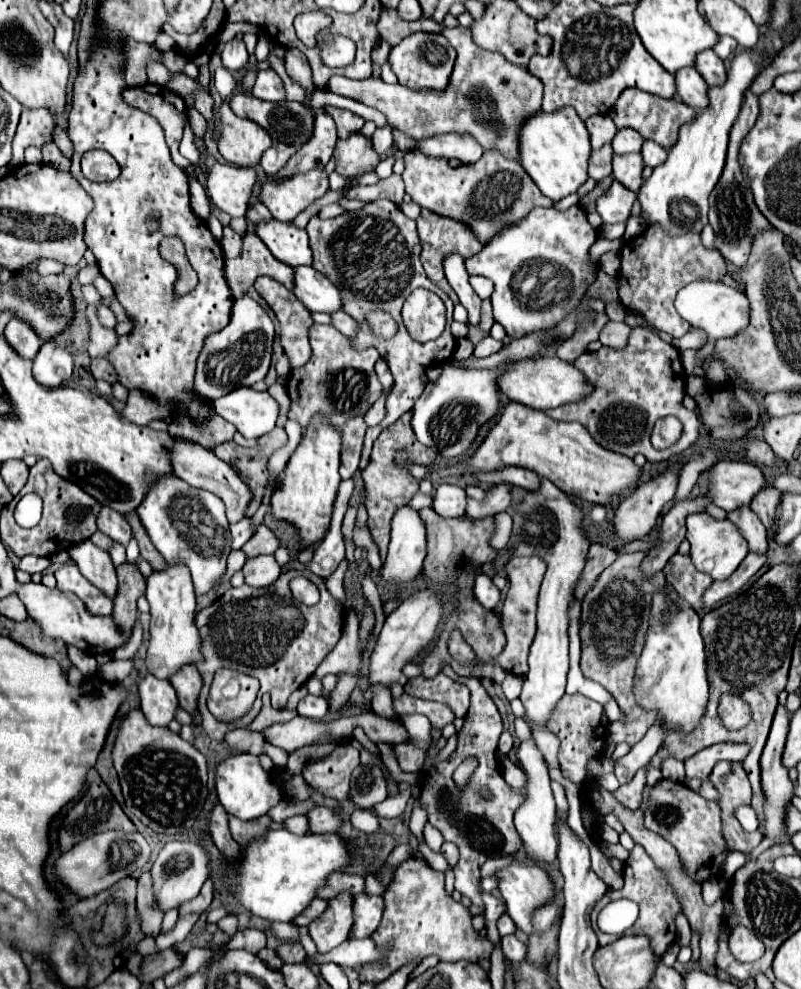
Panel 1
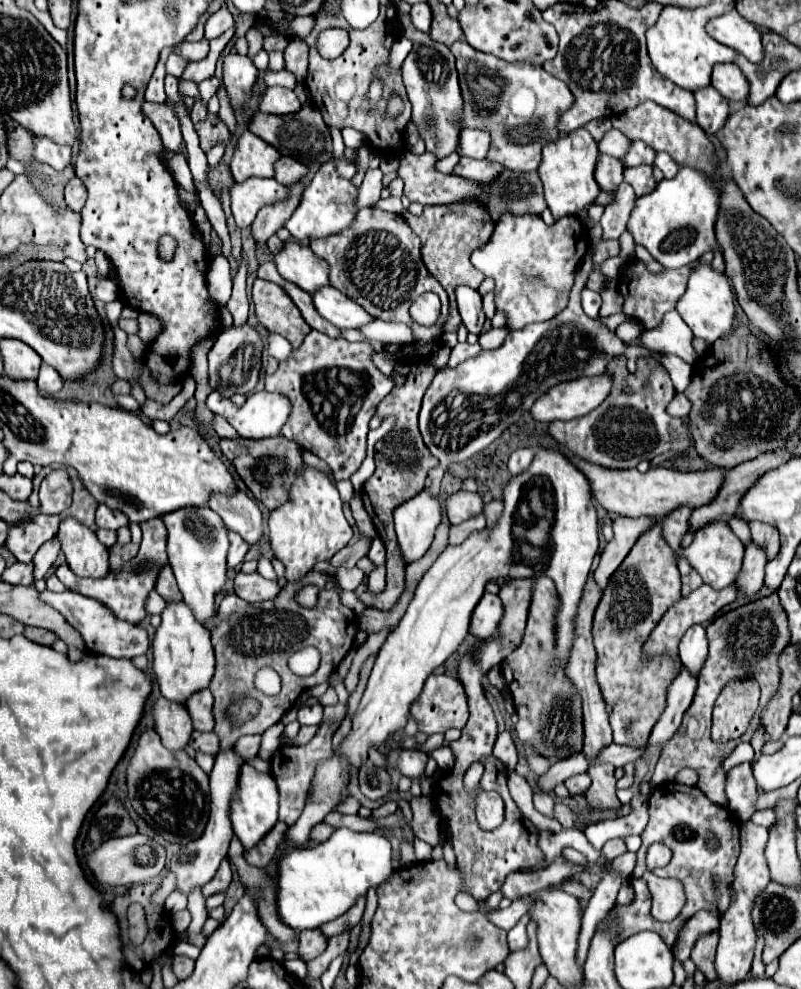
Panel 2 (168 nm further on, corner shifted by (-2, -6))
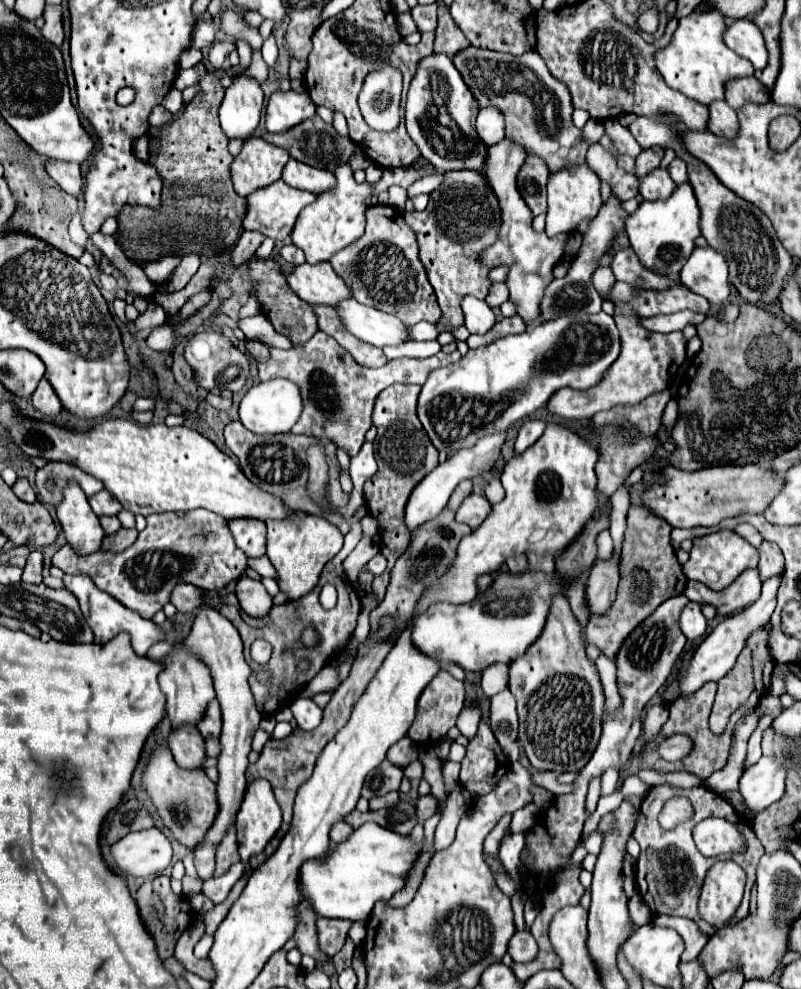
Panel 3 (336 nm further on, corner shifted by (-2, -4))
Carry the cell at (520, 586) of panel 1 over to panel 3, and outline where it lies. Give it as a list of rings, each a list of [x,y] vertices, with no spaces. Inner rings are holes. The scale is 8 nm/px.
[[[563,595],[553,597],[543,635],[527,649],[527,653],[509,665],[509,691],[517,699],[519,713],[519,743],[527,759],[539,771],[579,771],[587,765],[601,737],[601,717],[605,695],[599,673],[585,653],[585,635]]]

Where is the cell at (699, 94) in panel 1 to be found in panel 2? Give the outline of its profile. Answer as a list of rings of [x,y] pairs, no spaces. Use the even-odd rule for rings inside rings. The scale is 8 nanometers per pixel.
[[[709,85],[701,91],[693,91],[695,103],[697,103],[697,125],[707,133],[715,135],[729,117],[727,99],[719,97],[719,93]]]

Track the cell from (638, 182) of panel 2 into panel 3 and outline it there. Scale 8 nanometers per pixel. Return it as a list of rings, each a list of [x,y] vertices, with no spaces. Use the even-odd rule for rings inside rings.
[[[655,169],[651,171],[647,177],[641,179],[641,197],[647,201],[655,201],[655,199],[665,199],[673,193],[677,185],[673,183],[673,179],[669,177],[669,173],[665,169]]]

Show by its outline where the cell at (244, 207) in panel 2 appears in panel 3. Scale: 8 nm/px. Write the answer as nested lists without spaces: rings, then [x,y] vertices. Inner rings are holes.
[[[279,179],[273,185],[257,189],[255,193],[251,193],[247,197],[249,209],[247,209],[247,215],[243,219],[243,227],[249,229],[249,231],[259,231],[259,233],[263,233],[265,237],[269,237],[273,241],[285,241],[291,235],[301,209],[307,207],[309,203],[313,203],[315,199],[317,199],[317,195],[313,195],[309,191],[289,187],[285,181]]]

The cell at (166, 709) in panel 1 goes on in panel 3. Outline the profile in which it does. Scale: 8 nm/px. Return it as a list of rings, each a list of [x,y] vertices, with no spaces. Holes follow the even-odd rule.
[[[181,725],[173,729],[169,735],[169,749],[183,769],[203,769],[207,759],[205,753],[205,739],[193,725]]]

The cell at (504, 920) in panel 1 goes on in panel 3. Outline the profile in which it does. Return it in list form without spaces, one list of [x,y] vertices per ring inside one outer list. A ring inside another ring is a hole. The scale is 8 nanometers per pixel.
[[[525,929],[521,933],[515,933],[509,941],[509,955],[515,963],[529,963],[537,957],[537,943],[533,935]]]

